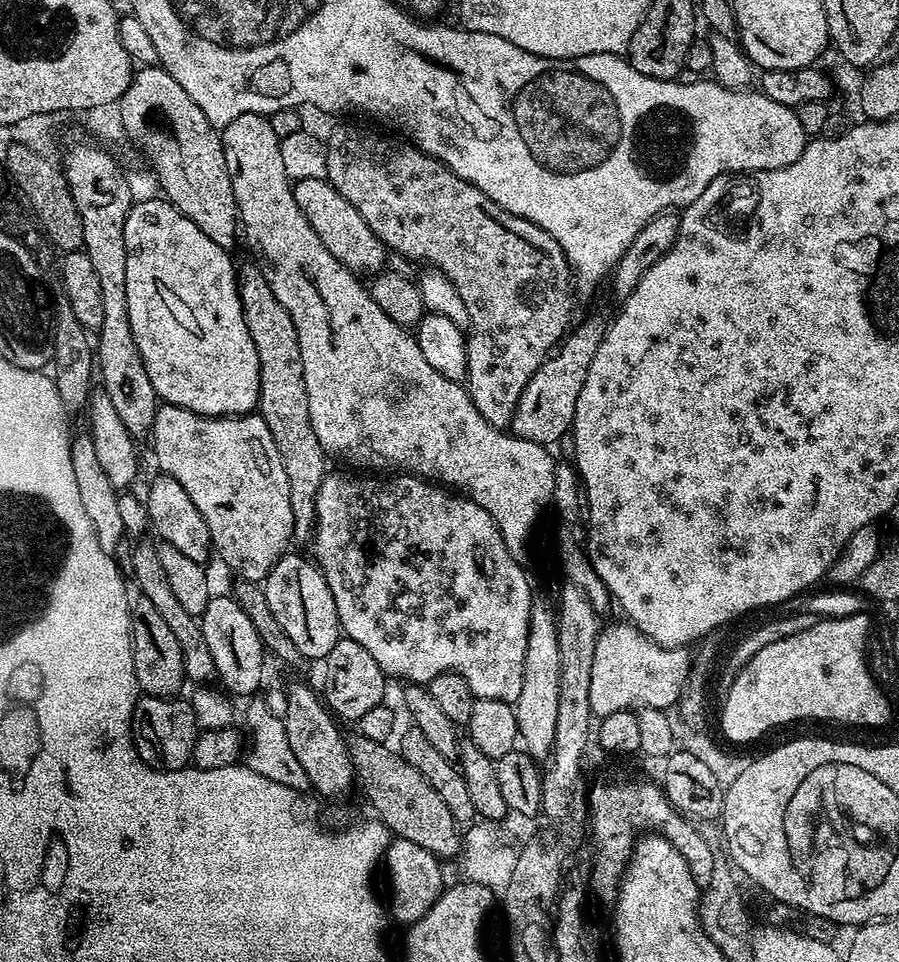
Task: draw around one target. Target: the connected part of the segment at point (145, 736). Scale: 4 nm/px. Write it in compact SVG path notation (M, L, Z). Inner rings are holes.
M141 695L136 702L136 709L132 711L132 740L136 743L138 754L142 762L157 768L186 768L189 767L196 740L200 737L201 726L196 720L196 714L187 699L169 698L167 696Z

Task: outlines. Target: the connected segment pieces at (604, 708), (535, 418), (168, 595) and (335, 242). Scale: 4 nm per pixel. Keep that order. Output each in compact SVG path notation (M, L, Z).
M605 623L594 646L594 666L590 666L590 710L593 717L603 718L628 709L675 709L688 681L693 653L687 647L664 648L641 634L635 624L623 623Z
M588 316L575 328L576 325L565 335L558 351L549 355L542 366L538 366L526 390L522 390L522 398L512 416L510 428L523 440L553 446L563 436L565 439L569 435L586 374L594 362L594 354L598 354L598 346L604 341L606 320L600 316Z
M140 542L136 549L132 552L132 576L136 579L139 595L150 598L151 604L158 610L158 615L166 621L166 626L170 626L170 631L174 634L174 638L178 638L178 644L182 646L182 656L184 658L184 673L189 681L192 680L196 686L200 686L203 680L213 679L216 676L216 667L214 666L214 658L210 658L210 646L206 646L206 638L202 638L202 630L197 617L191 616L184 607L182 607L178 598L174 598L174 590L170 590L170 582L166 582L166 570L162 570L162 562L160 561L160 549L154 543L144 544L148 542Z
M300 179L293 183L292 193L298 208L303 210L304 216L321 238L323 245L343 265L357 274L376 274L386 266L387 245L378 239L370 226L367 226L362 214L359 214L327 179Z

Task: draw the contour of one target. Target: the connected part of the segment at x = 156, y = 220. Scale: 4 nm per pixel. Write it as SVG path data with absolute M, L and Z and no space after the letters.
M137 199L126 218L124 241L126 242L126 310L130 314L130 330L134 334L134 342L138 342L138 354L142 354L146 374L150 374L150 382L154 386L157 397L165 404L185 408L199 416L246 416L255 413L260 403L258 350L246 324L240 301L238 272L235 267L232 269L232 260L228 257L229 249L223 248L218 242L202 234L202 230L198 230L198 226L194 226L194 222L186 218L186 214L182 214L166 200L146 204Z

